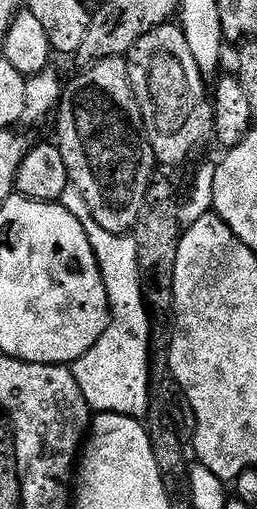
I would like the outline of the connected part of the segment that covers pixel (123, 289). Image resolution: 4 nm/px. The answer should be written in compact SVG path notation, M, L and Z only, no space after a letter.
M70 187L61 194L59 200L62 207L67 209L67 213L71 213L71 217L75 217L75 221L79 221L79 225L83 225L83 229L87 233L87 237L91 241L91 249L97 254L97 264L101 266L101 276L105 282L107 289L107 297L109 298L109 324L103 333L103 337L99 337L99 341L95 341L95 345L87 352L82 359L77 359L71 364L71 370L75 381L79 385L79 389L83 393L83 397L87 401L87 405L97 413L115 413L116 415L129 415L132 419L141 419L149 414L149 401L151 398L151 376L149 373L149 364L151 362L151 346L149 347L149 327L151 328L151 316L148 307L145 306L145 298L141 292L141 278L139 277L139 265L137 264L137 240L129 235L116 235L115 233L107 233L107 229L102 229L99 221L95 221L95 217L91 217L91 209L87 209L87 201L83 201L83 197L79 197L79 193L74 187Z

